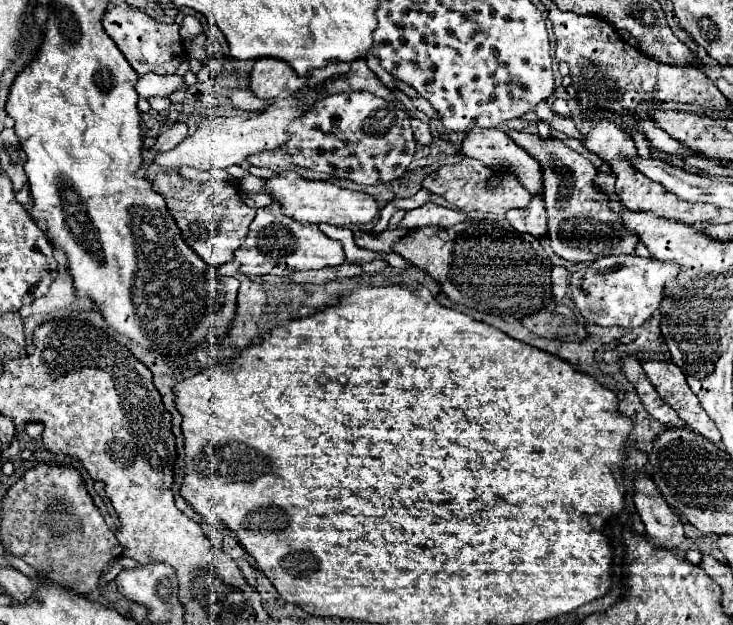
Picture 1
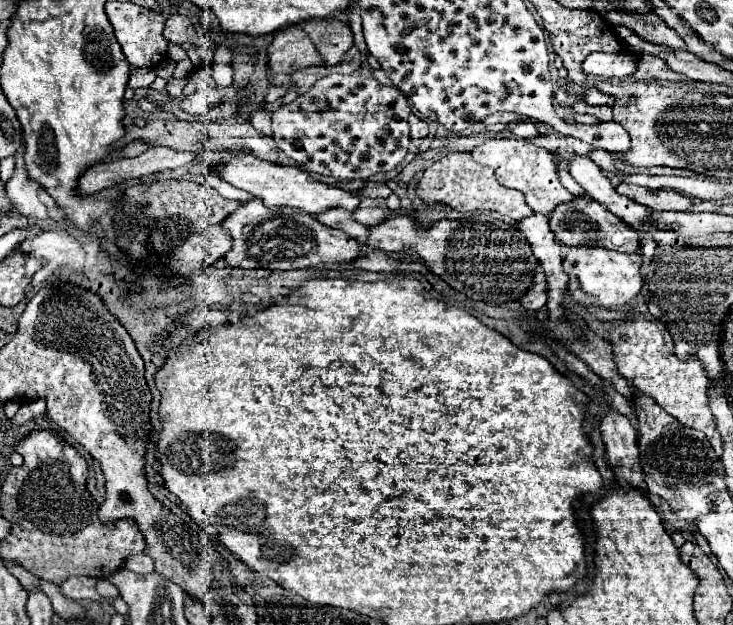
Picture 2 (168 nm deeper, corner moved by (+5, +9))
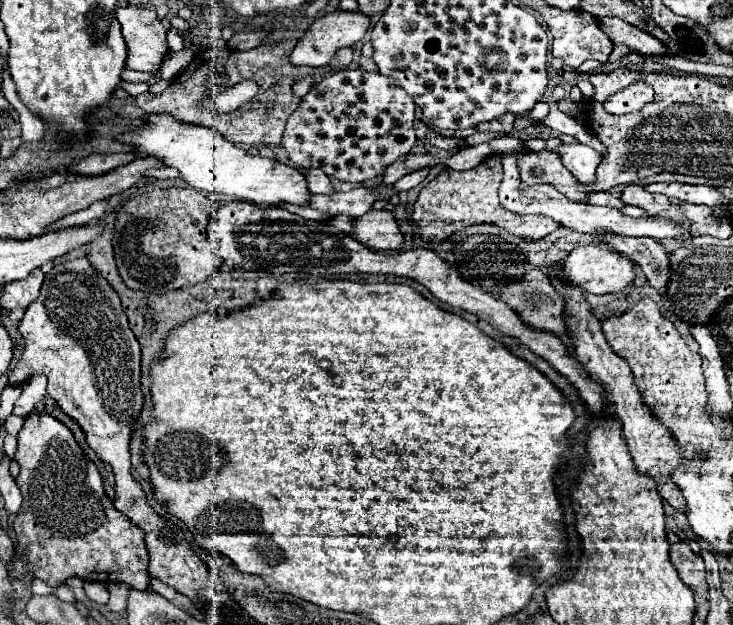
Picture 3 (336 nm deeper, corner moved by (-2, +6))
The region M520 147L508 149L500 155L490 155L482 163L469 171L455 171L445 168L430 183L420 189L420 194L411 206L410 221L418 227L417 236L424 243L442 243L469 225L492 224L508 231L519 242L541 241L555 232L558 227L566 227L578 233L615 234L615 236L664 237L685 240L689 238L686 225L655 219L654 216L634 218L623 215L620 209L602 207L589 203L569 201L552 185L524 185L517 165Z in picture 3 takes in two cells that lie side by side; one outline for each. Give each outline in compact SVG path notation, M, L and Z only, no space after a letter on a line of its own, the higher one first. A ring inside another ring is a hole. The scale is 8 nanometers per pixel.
M520 147L516 149L508 149L506 153L502 153L503 178L498 188L498 198L500 206L507 209L507 212L515 213L518 216L541 215L554 219L560 223L560 226L577 231L578 233L597 233L597 234L615 234L615 236L629 237L651 237L656 240L664 239L664 237L685 240L689 238L689 231L686 225L667 221L667 219L655 219L654 216L642 218L634 218L623 215L620 209L614 207L602 207L590 205L589 203L578 203L569 201L565 195L552 185L524 185L521 182L521 176L517 165L517 154Z
M493 154L486 157L482 163L469 171L445 168L420 189L418 198L411 206L411 215L408 219L417 225L417 236L424 243L442 243L469 225L491 223L508 231L516 241L520 239L519 242L537 242L560 227L558 221L546 216L518 216L503 209L498 198L501 178L503 178L503 164L500 155Z

